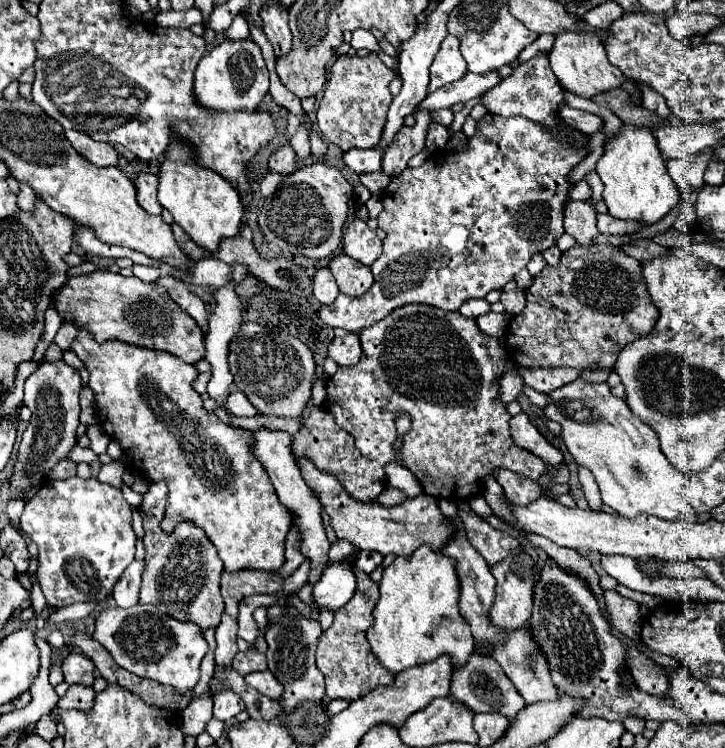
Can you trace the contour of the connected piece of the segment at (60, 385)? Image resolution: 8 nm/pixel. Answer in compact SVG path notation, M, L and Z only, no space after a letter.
M63 359L55 363L43 363L27 381L25 381L25 399L23 403L31 409L33 417L29 427L23 433L19 443L17 461L13 473L9 477L9 489L15 497L25 499L25 495L35 485L43 485L47 473L69 457L71 449L77 445L77 427L79 427L79 391L81 391L81 377L79 371L69 367Z

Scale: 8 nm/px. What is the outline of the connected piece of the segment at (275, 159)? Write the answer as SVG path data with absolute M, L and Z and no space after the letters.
M289 145L281 147L279 151L275 151L275 153L271 155L269 167L271 167L271 171L279 171L279 173L283 173L283 175L293 173L293 171L297 169L297 155L295 155L295 151L293 151Z

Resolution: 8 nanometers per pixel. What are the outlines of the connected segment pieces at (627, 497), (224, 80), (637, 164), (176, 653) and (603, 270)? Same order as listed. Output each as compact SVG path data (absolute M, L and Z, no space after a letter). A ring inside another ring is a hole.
M577 379L571 385L565 385L563 389L557 389L555 393L549 393L551 403L543 409L545 415L557 423L561 423L563 431L561 437L569 449L569 453L575 457L575 461L595 475L595 481L601 489L601 499L611 509L615 509L619 515L635 517L639 513L649 513L659 519L667 521L695 521L697 511L687 503L681 501L681 493L687 487L687 475L683 475L679 469L675 469L663 451L659 449L659 437L657 433L639 421L627 403L623 399L617 399L611 395L611 389L607 383L585 383L583 379Z
M253 39L223 41L209 51L195 71L195 95L201 105L209 109L257 109L269 91L269 71L261 47Z
M623 123L621 131L607 139L603 157L597 161L597 173L605 183L603 199L613 217L635 219L651 225L665 217L679 201L679 187L667 173L655 133L647 127Z
M141 603L131 609L103 609L97 615L93 637L111 653L117 665L139 677L149 677L161 685L169 685L177 693L191 691L197 685L201 677L201 661L209 651L209 643L195 623L177 621Z
M577 245L565 251L559 265L547 265L525 295L527 307L511 319L505 337L507 357L517 367L611 371L623 345L647 335L659 319L659 309L649 297L641 263L613 245ZM515 351L533 361L515 361Z

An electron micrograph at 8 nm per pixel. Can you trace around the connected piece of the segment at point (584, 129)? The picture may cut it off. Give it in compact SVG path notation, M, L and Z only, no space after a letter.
M561 105L557 109L557 117L561 123L565 123L567 127L583 133L583 135L593 135L601 125L603 125L603 119L593 115L593 113L587 113L587 111L579 111L579 109L571 109L567 105Z

